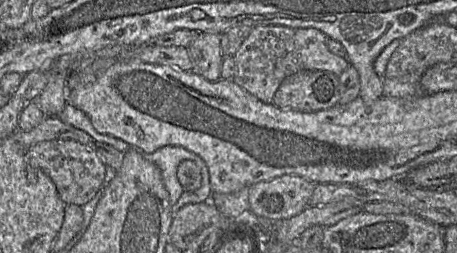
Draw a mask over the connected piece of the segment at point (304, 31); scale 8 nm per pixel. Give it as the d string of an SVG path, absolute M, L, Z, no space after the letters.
M281 25L253 27L234 55L236 74L233 81L241 88L270 104L282 81L299 71L322 70L340 76L348 68L349 61L329 51L327 36L316 28L291 28Z

